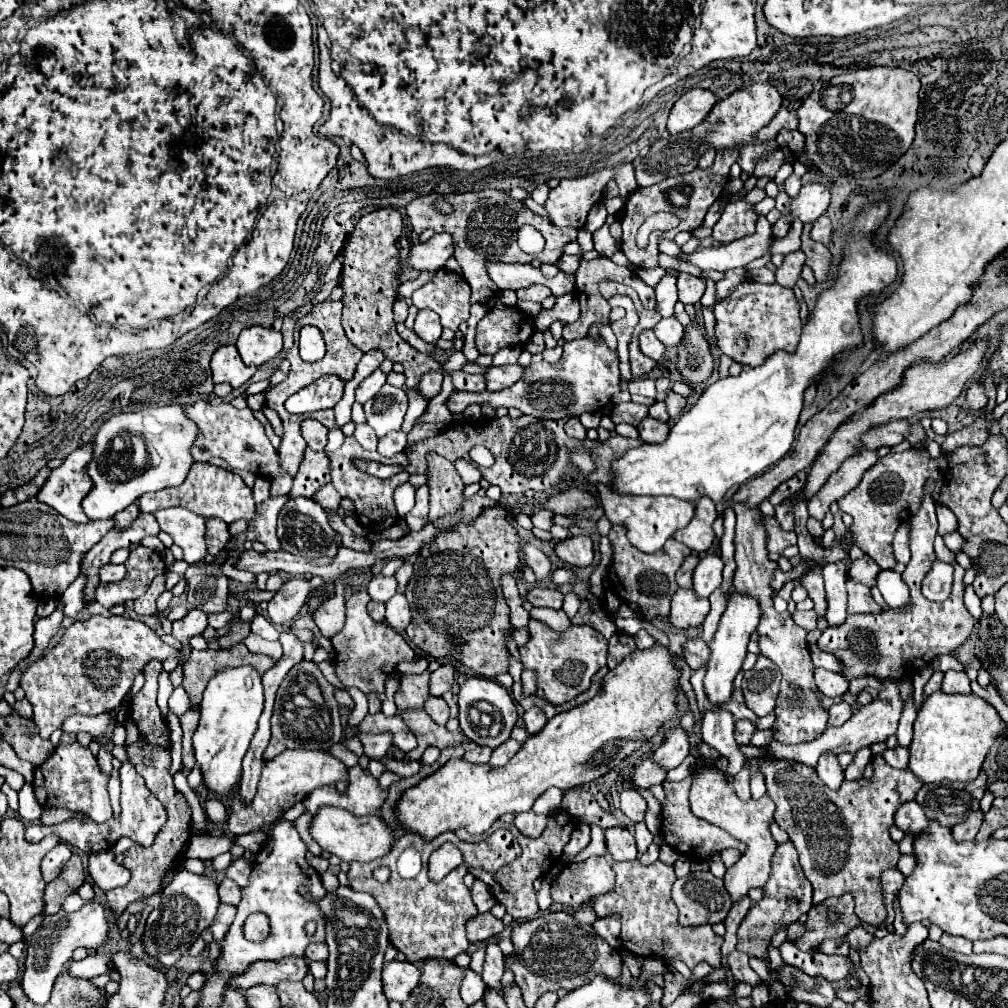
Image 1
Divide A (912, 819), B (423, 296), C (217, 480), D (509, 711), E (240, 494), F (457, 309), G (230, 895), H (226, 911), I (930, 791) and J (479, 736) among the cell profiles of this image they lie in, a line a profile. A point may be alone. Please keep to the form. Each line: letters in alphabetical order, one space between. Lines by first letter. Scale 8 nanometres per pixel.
A
B F
C E
D J
G
H
I

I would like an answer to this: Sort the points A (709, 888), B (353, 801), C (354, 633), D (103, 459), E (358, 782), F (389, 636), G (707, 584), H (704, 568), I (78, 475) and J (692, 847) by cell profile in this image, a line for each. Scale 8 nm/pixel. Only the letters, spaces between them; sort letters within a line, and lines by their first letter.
A
B E
C F
D
G H
I
J

